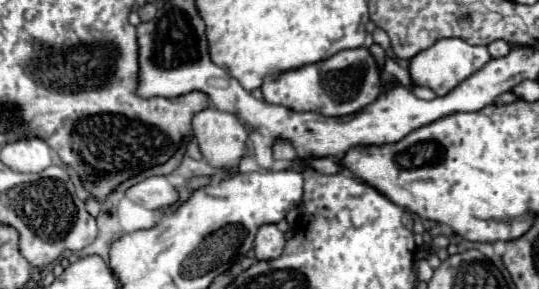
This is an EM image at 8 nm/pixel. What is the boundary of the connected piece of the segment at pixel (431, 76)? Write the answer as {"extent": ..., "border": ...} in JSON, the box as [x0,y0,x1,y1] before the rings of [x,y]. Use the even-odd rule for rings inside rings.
{"extent":[411,38,491,96],"border":[[[445,38],[433,44],[431,48],[419,52],[411,58],[411,78],[415,84],[431,88],[437,96],[447,96],[453,88],[457,88],[463,80],[467,80],[471,74],[475,74],[481,66],[485,66],[491,60],[491,54],[487,52],[487,46],[471,46],[465,40],[459,38]]]}

